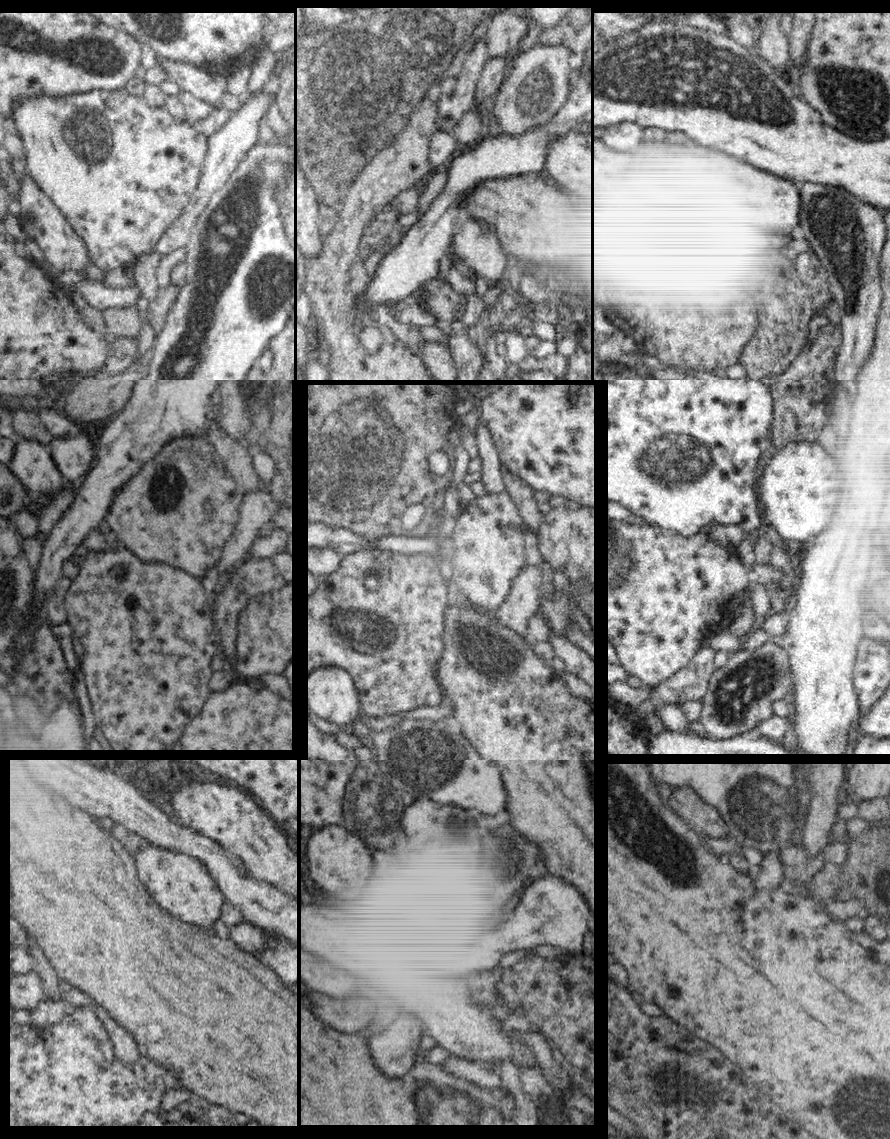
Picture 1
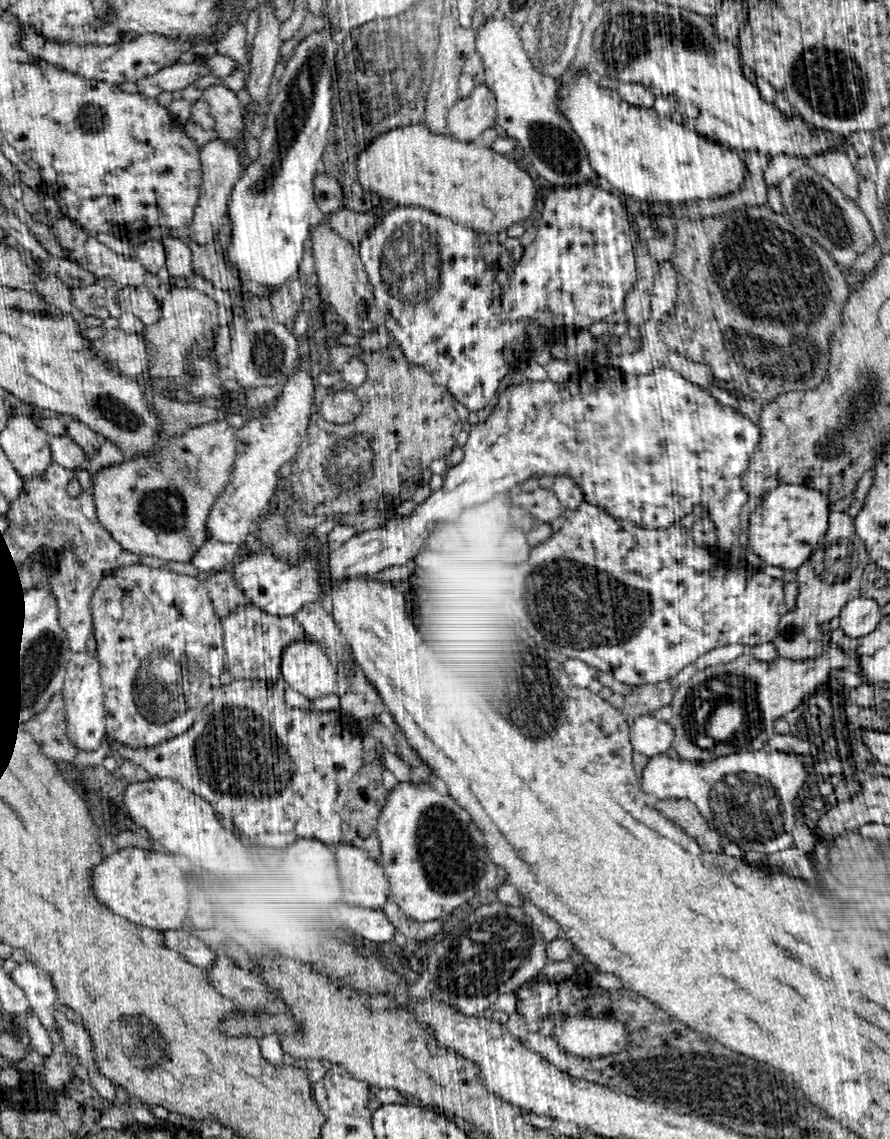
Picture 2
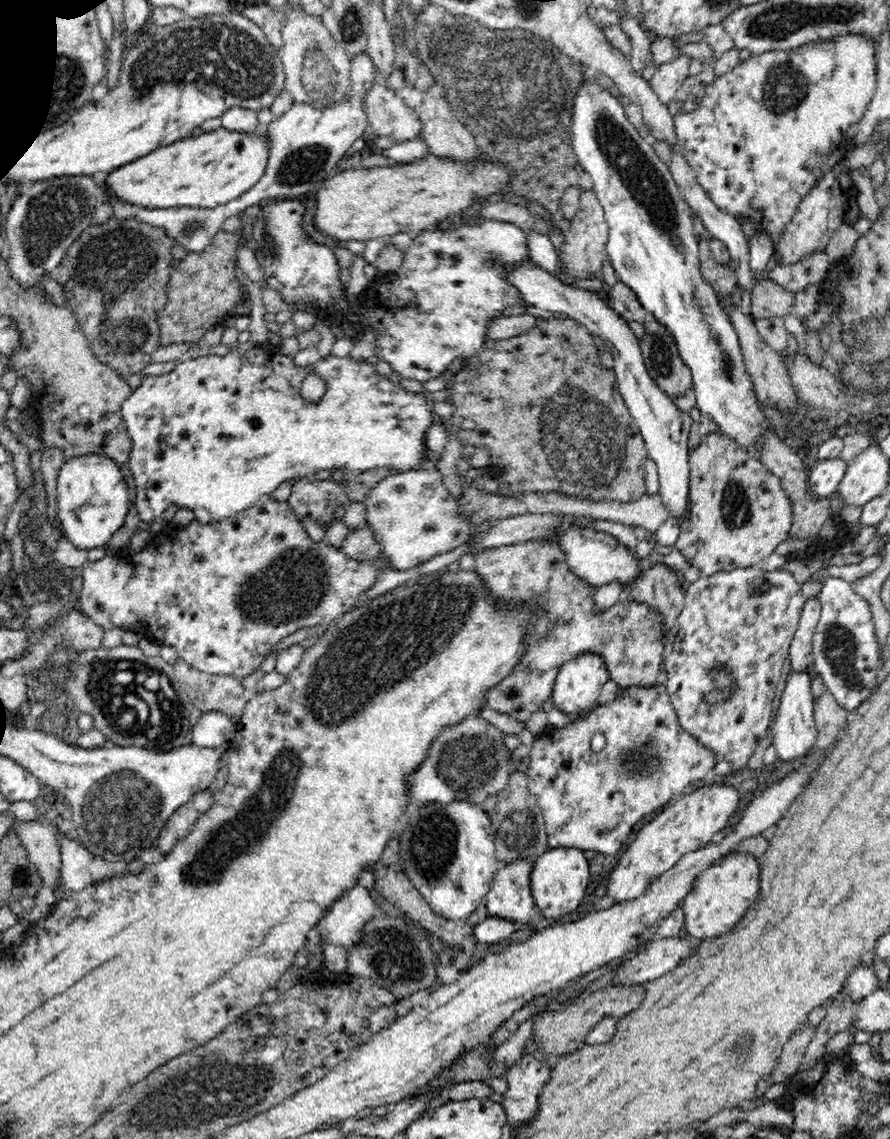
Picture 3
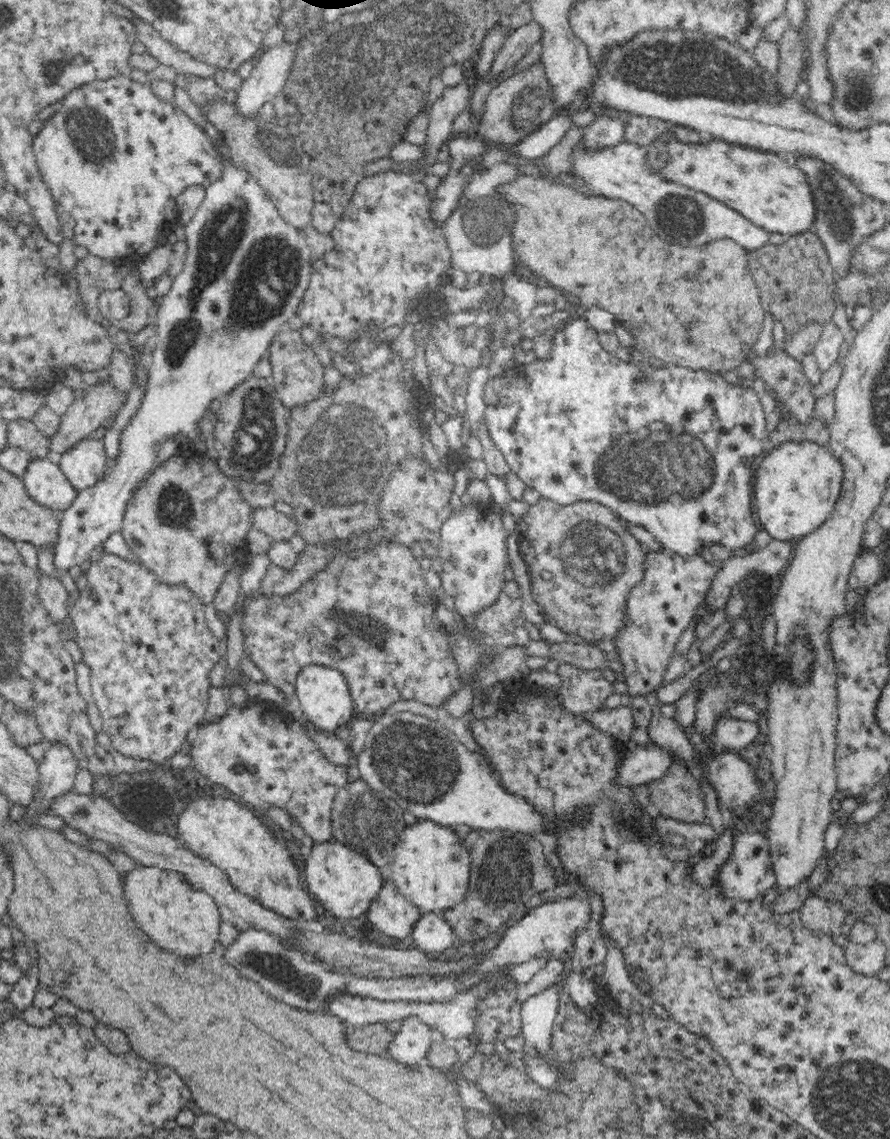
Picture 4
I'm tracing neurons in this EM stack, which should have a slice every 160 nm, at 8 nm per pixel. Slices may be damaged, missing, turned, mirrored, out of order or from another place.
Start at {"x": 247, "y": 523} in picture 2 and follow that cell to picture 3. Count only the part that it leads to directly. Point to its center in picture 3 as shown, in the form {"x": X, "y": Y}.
{"x": 648, "y": 406}

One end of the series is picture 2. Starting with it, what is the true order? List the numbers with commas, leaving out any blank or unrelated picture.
2, 3, 1, 4

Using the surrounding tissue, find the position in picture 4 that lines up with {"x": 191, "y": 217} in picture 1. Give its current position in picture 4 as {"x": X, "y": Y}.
{"x": 194, "y": 204}

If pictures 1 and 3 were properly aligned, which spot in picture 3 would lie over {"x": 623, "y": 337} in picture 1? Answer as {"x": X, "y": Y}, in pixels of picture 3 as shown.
{"x": 249, "y": 321}

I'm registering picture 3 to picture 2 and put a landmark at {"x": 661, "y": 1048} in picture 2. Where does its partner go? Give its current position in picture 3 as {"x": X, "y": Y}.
{"x": 229, "y": 1063}

